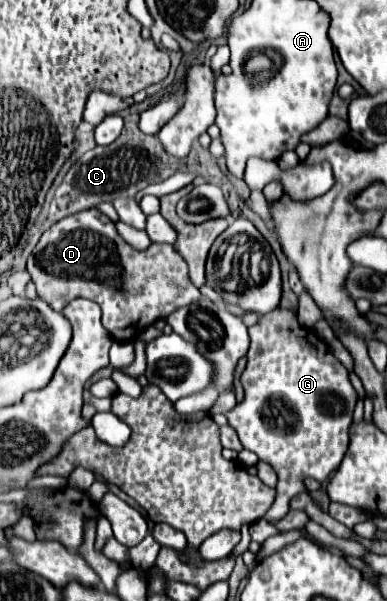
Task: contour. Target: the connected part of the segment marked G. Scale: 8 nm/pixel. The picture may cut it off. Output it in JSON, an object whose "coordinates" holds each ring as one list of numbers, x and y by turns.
{"coordinates":[[273,309,261,315,259,321,249,327,251,347,247,353,247,365,241,373,245,399,227,413,229,425,237,431,245,449,259,455,261,461,273,465,277,471,277,497,273,507,265,513,265,521,273,523,287,515,289,501,297,493,307,491,305,479,325,481,331,471,335,471,349,445,349,427,353,423,353,409,357,403,357,393,349,381,349,371,331,353,329,345,321,341,311,329,299,325,297,309]]}

